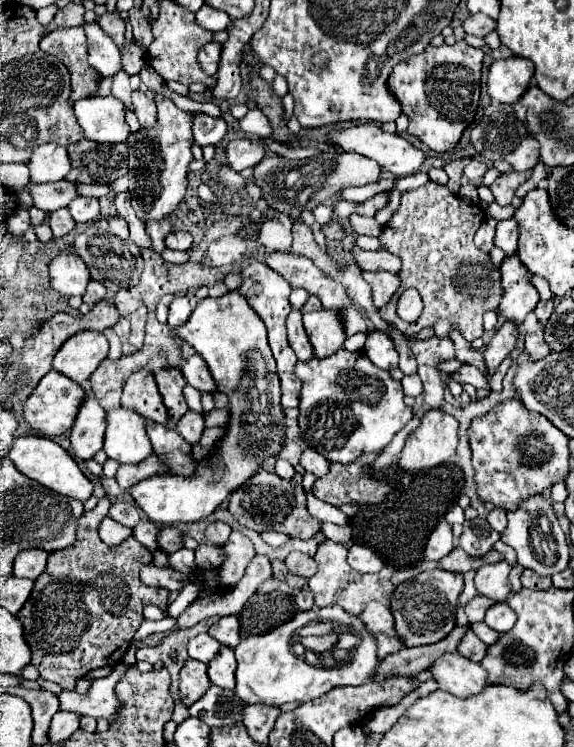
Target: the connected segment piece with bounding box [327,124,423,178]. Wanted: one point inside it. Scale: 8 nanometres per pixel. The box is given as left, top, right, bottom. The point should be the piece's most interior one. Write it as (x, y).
(393, 153)

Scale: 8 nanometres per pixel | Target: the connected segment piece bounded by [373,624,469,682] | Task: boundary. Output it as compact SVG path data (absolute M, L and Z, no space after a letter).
M457 626L451 630L447 638L433 646L421 646L421 648L401 648L397 654L389 654L385 660L381 660L377 674L373 680L387 678L389 674L419 674L425 668L431 668L431 664L445 652L457 652L457 644L461 642L463 634L469 630L467 626Z

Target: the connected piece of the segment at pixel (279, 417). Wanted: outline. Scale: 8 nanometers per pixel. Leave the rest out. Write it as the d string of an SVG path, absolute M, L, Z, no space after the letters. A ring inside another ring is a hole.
M239 288L227 292L225 296L219 296L219 298L201 300L195 306L189 322L175 330L175 336L179 340L189 342L195 348L195 352L199 356L203 356L203 360L209 366L209 372L213 374L213 378L217 382L217 388L229 396L229 402L231 402L229 410L233 414L233 418L227 426L227 436L221 440L221 446L217 446L217 454L213 454L209 458L211 468L197 464L197 474L191 478L173 476L173 474L153 476L153 478L141 480L129 488L129 492L135 498L135 502L139 504L139 508L155 524L197 522L197 520L203 520L209 514L213 514L213 510L225 500L225 496L229 492L233 492L237 486L241 486L241 482L245 482L259 470L263 460L275 458L279 446L283 444L283 434L285 434L285 424L283 424L285 416L283 416L283 408L279 402L281 386L279 386L279 378L277 378L277 370L275 370L275 358L267 344L267 328L265 328L263 320L259 318L259 314L253 312L247 298L239 292Z

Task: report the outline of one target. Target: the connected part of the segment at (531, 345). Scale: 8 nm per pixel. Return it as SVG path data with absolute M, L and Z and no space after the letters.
M539 326L537 332L531 332L531 334L525 336L525 350L529 352L529 356L531 356L533 360L545 358L545 354L551 352L549 346L547 346L547 342L543 340L543 326Z

